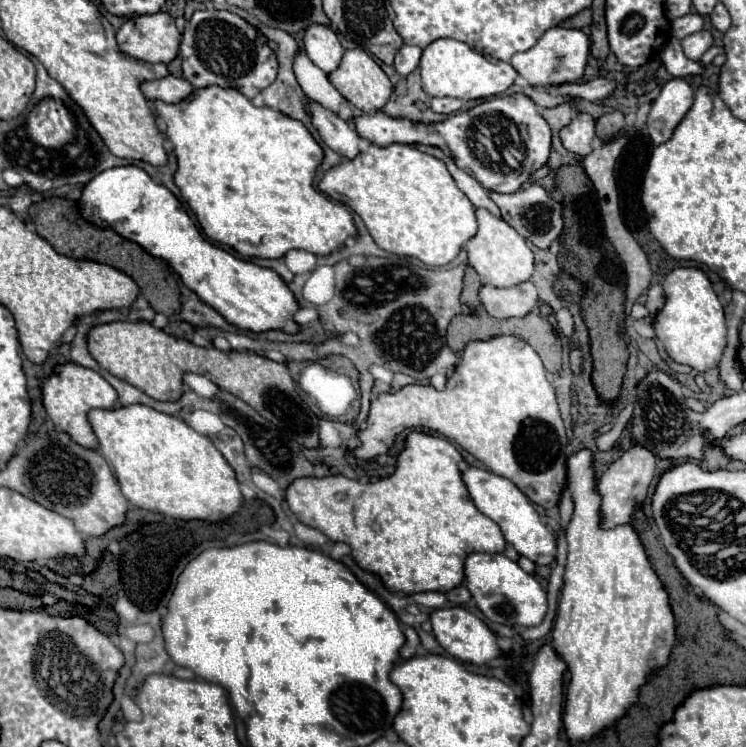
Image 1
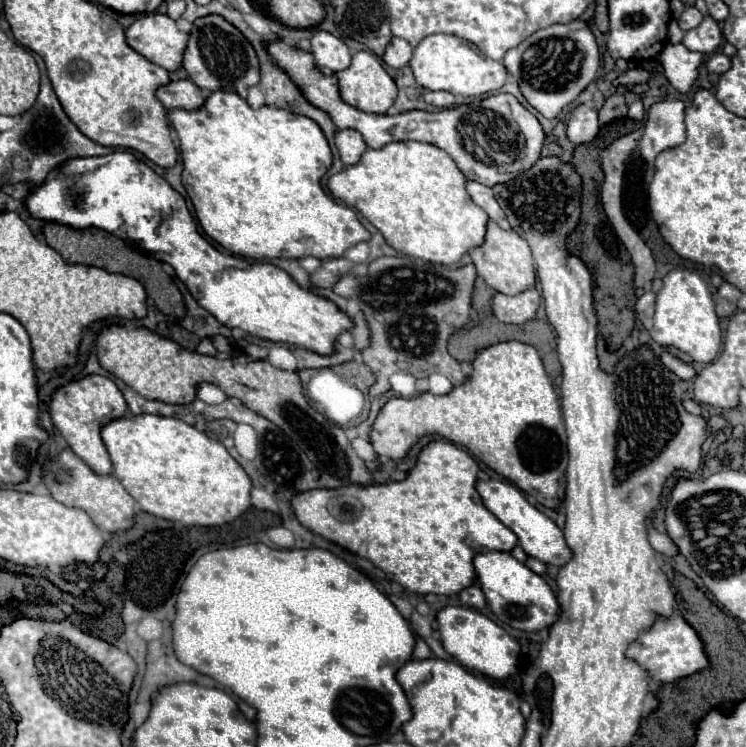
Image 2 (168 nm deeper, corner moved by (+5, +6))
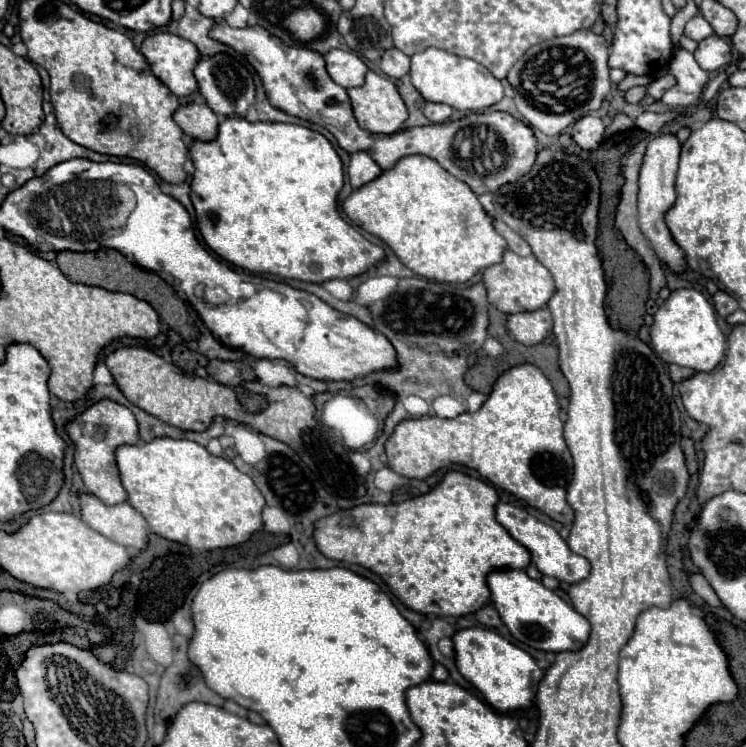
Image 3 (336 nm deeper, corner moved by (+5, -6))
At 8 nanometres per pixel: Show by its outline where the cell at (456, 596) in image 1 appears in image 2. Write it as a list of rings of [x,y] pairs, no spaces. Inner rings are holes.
[[[476,584],[464,588],[464,590],[460,592],[460,600],[462,600],[466,606],[472,606],[472,608],[484,608],[484,606],[486,606],[484,594],[482,594],[482,590],[480,590]]]

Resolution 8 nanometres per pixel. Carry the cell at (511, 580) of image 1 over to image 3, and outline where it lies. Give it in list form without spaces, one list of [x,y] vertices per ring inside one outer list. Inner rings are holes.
[[[496,570],[488,576],[488,586],[492,590],[492,604],[502,622],[522,644],[558,654],[566,650],[580,650],[588,642],[590,622],[556,592],[544,588],[542,582],[532,580],[524,570]]]

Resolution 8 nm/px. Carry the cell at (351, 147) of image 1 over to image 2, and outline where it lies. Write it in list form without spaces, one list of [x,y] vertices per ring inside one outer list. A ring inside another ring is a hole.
[[[336,130],[336,136],[334,136],[334,142],[336,142],[336,148],[340,152],[340,158],[346,166],[352,166],[360,160],[362,152],[368,148],[366,142],[362,140],[360,132],[356,130]]]

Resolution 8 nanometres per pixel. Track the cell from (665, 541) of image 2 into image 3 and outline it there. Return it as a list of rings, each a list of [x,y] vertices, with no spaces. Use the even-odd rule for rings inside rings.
[[[692,572],[692,574],[690,574],[690,586],[692,586],[692,590],[694,590],[700,598],[704,598],[710,606],[716,606],[716,608],[722,608],[722,606],[724,606],[724,604],[720,602],[720,598],[716,596],[716,592],[712,590],[712,586],[708,584],[708,580],[706,580],[702,574]]]

